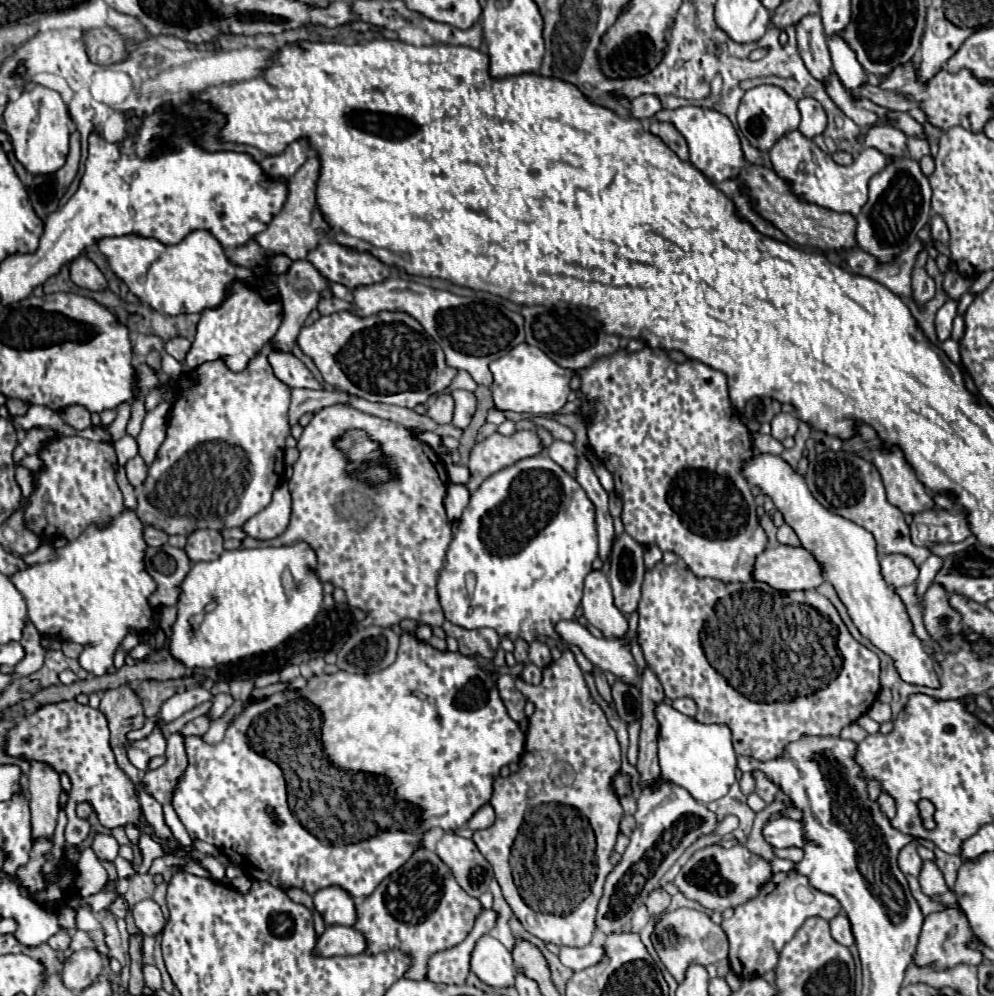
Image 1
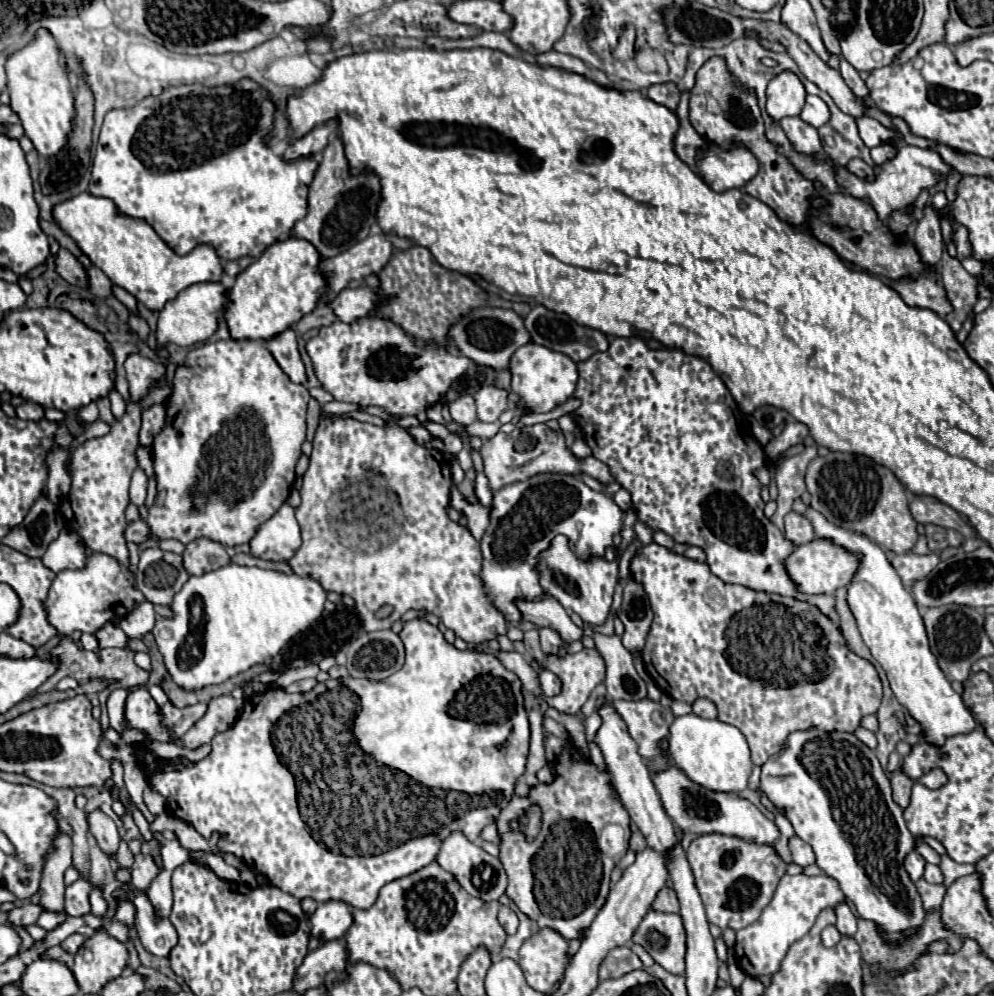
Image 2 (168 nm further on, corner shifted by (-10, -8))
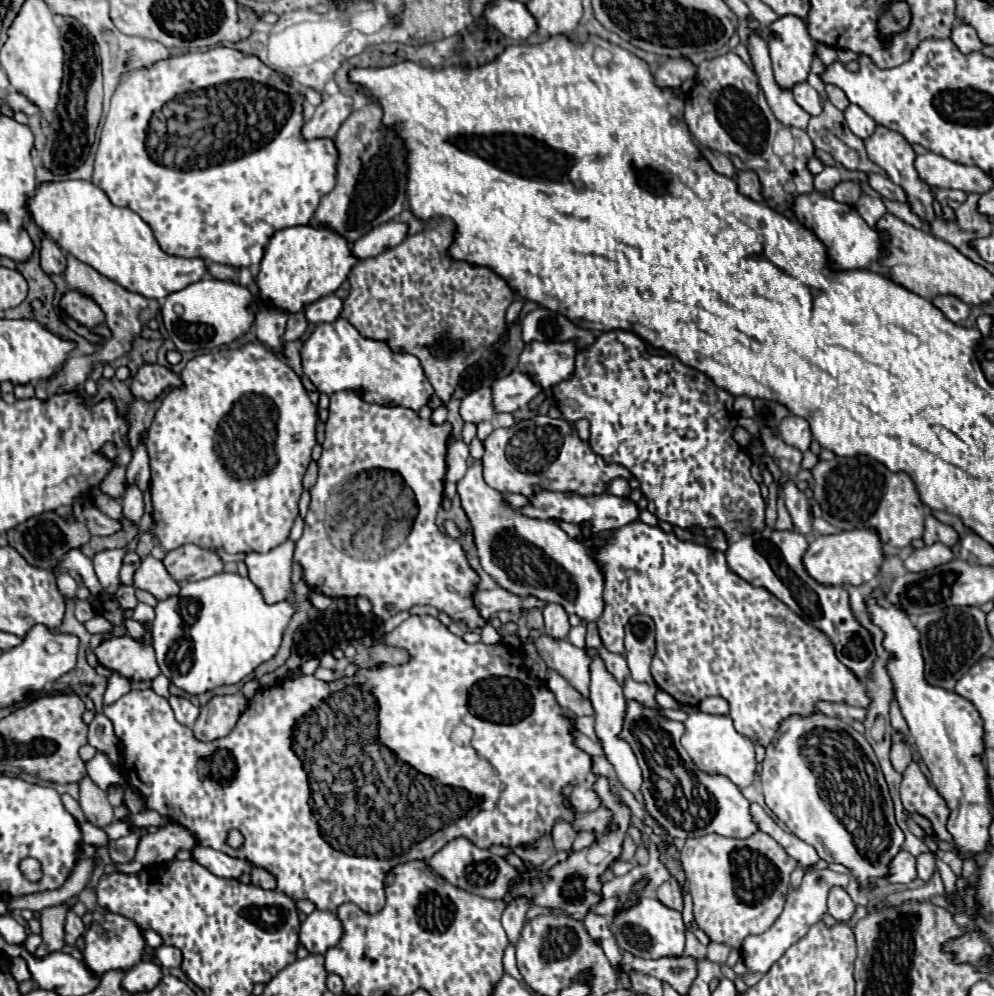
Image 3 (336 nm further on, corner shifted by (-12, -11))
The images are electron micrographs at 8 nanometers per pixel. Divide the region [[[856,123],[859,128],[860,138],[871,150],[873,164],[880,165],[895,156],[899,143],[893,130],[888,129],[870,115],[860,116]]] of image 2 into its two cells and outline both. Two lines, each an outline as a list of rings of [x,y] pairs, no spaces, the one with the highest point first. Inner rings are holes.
[[[860,116],[860,119],[856,120],[856,123],[859,128],[860,138],[869,149],[887,143],[894,144],[896,147],[899,146],[895,132],[885,127],[885,125],[881,124],[873,116]]]
[[[880,144],[879,147],[874,147],[870,149],[871,159],[873,164],[880,165],[883,162],[886,162],[887,159],[895,156],[895,153],[898,151],[898,148],[894,144]]]

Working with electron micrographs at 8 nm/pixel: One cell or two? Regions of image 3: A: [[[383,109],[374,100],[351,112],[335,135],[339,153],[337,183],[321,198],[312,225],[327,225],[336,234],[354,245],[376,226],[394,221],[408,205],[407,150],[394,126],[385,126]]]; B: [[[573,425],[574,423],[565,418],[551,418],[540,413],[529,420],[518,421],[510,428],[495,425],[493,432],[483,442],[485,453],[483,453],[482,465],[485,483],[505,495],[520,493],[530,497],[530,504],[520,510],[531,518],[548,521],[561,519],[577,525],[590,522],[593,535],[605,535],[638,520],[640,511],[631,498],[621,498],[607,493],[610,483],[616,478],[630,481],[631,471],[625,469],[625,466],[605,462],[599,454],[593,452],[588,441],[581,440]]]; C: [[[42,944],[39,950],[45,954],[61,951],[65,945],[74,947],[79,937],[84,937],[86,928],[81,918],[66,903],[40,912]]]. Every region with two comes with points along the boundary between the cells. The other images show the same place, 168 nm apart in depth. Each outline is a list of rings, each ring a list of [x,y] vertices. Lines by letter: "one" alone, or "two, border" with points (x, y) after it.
A: one
B: two, border (606, 493), (584, 496), (572, 492), (563, 493), (561, 491), (542, 490), (529, 496)
C: two, border (68, 907), (65, 912), (63, 926), (63, 937), (66, 944)

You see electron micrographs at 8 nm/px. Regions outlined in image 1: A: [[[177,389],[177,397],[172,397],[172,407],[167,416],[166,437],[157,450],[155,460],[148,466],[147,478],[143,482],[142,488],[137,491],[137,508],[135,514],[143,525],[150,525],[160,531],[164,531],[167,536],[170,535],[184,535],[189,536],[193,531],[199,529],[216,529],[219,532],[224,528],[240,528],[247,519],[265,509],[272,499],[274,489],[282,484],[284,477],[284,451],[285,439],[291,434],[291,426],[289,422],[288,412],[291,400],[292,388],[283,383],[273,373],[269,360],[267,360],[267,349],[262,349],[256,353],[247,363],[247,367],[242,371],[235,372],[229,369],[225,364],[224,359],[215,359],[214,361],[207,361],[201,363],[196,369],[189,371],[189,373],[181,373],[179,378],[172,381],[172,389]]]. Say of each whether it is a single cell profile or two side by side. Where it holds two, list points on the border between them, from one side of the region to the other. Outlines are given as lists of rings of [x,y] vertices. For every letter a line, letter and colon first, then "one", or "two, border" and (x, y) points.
A: one

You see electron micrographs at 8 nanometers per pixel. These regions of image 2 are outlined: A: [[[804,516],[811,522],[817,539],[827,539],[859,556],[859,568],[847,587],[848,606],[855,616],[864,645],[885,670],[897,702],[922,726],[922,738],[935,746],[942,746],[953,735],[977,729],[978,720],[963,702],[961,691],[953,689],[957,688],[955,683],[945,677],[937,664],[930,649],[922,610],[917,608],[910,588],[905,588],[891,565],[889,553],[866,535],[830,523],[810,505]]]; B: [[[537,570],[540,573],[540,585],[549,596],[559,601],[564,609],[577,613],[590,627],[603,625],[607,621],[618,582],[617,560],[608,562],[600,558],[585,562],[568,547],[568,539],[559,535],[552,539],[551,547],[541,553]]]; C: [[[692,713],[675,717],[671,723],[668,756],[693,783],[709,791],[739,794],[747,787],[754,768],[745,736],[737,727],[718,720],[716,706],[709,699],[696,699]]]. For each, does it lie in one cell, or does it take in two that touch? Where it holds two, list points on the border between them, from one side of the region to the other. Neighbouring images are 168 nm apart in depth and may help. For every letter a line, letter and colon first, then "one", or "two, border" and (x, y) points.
A: one
B: one
C: two, border (692, 711), (694, 714), (704, 718), (717, 718)

